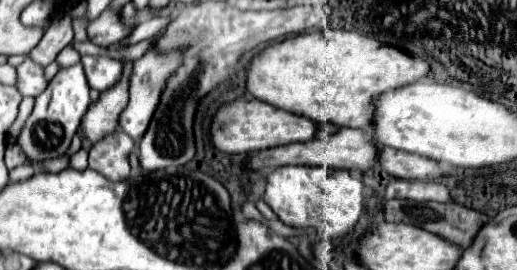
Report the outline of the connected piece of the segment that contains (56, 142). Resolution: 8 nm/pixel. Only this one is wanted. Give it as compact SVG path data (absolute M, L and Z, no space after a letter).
M74 64L70 68L60 70L50 80L48 88L36 98L34 112L30 114L24 130L20 132L18 144L22 146L22 150L26 152L26 156L32 162L64 156L76 130L78 130L78 126L80 126L80 118L84 116L88 106L90 106L90 86L86 82L82 66Z

